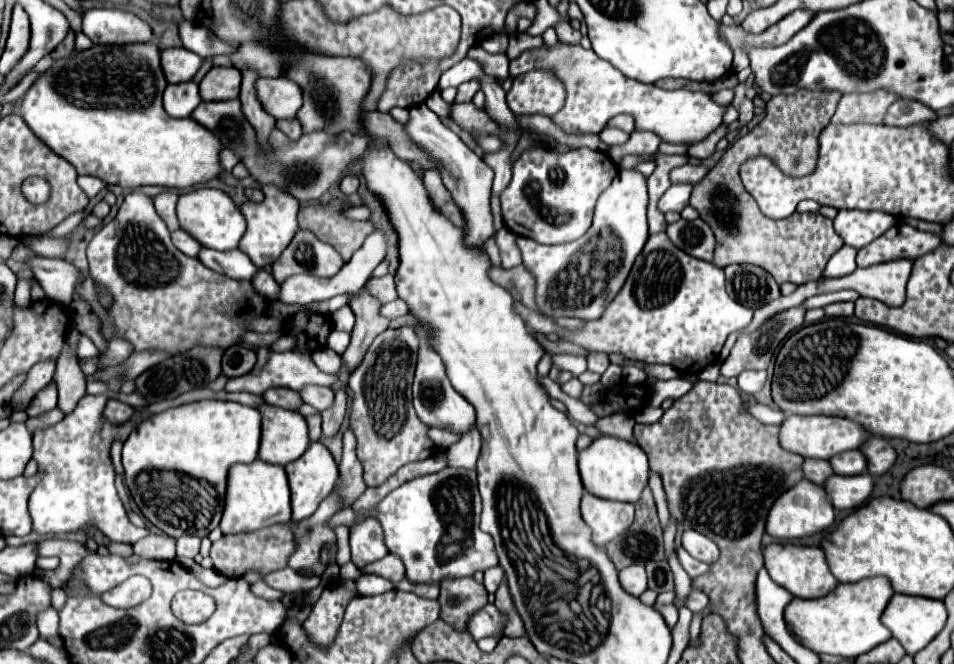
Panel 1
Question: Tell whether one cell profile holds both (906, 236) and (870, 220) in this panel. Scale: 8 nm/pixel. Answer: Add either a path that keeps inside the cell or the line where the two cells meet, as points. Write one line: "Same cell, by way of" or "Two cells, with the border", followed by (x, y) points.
Two cells, with the border (857, 250), (865, 247), (874, 239), (881, 237), (890, 227), (897, 225), (899, 222)

